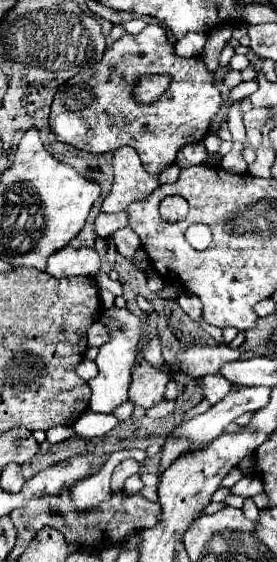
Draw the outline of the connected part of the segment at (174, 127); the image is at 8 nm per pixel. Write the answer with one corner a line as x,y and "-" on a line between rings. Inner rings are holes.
147,25
139,35
125,35
123,39
115,41
109,51
105,51
101,63
95,63
89,71
81,71
69,81
65,81
51,105
49,125
55,137
61,143
69,143
77,149
85,149
91,153
109,153
117,151
123,145
133,147
141,161
145,163
145,169
153,175
159,175
165,167
175,163
175,157
183,145
199,143
211,125
211,117
219,111
221,95
215,87
213,73
207,69
201,57
179,57
175,53
175,47
169,43
167,31
161,25
-
153,73
165,73
171,75
171,83
157,101
151,105
137,103
133,89
139,83
141,75
153,75

